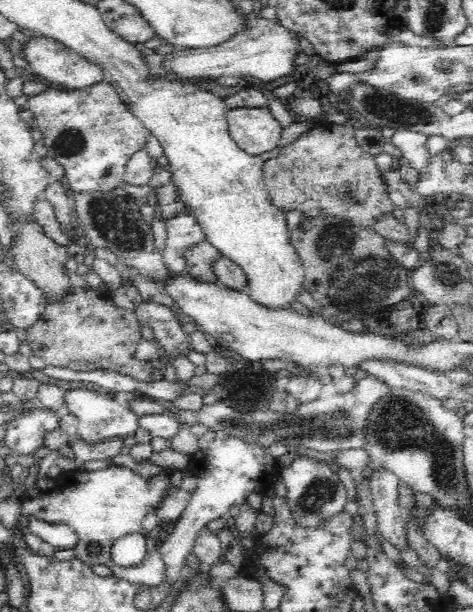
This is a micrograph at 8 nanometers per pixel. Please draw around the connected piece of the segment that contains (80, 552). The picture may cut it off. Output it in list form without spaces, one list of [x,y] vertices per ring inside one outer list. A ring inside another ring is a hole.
[[[113,465],[94,471],[82,468],[56,478],[47,475],[22,494],[19,499],[21,517],[34,517],[39,521],[72,527],[78,537],[77,545],[73,548],[75,557],[91,566],[107,565],[113,576],[129,583],[156,586],[164,578],[166,568],[158,554],[156,543],[148,544],[145,557],[131,567],[117,565],[112,560],[112,545],[117,539],[131,533],[140,533],[149,538],[149,531],[141,526],[141,521],[149,513],[155,513],[155,509],[159,509],[159,505],[169,497],[169,491],[179,489],[183,481],[181,470],[173,468],[171,475],[169,470],[170,468],[163,468],[161,473],[153,477],[143,477],[130,468]],[[93,543],[99,547],[99,553],[89,551],[89,545]]]

